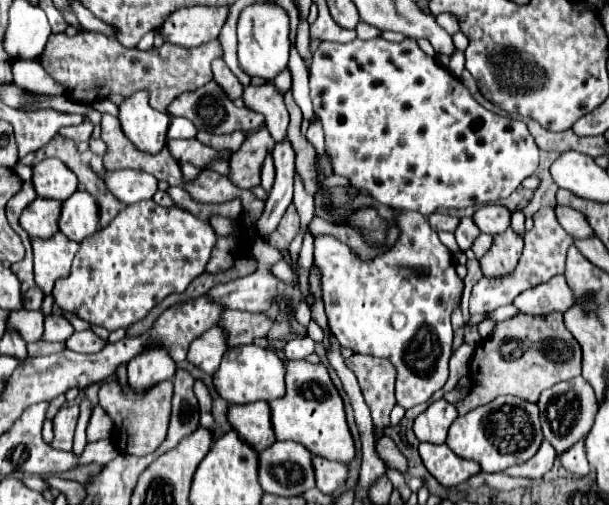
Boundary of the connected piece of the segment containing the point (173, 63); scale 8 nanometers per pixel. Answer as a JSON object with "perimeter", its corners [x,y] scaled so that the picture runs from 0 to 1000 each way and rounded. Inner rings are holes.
{"perimeter":[[[133,59],[120,75],[107,67],[84,67],[67,107],[71,135],[107,170],[107,182],[130,206],[153,206],[179,186],[215,190],[218,182],[241,178],[248,210],[261,222],[274,222],[274,210],[300,182],[314,182],[337,170],[346,158],[346,123],[363,115],[366,99],[360,79],[346,79],[323,95],[297,95],[268,87],[232,103],[225,95],[205,95],[189,75],[166,63]]]}

